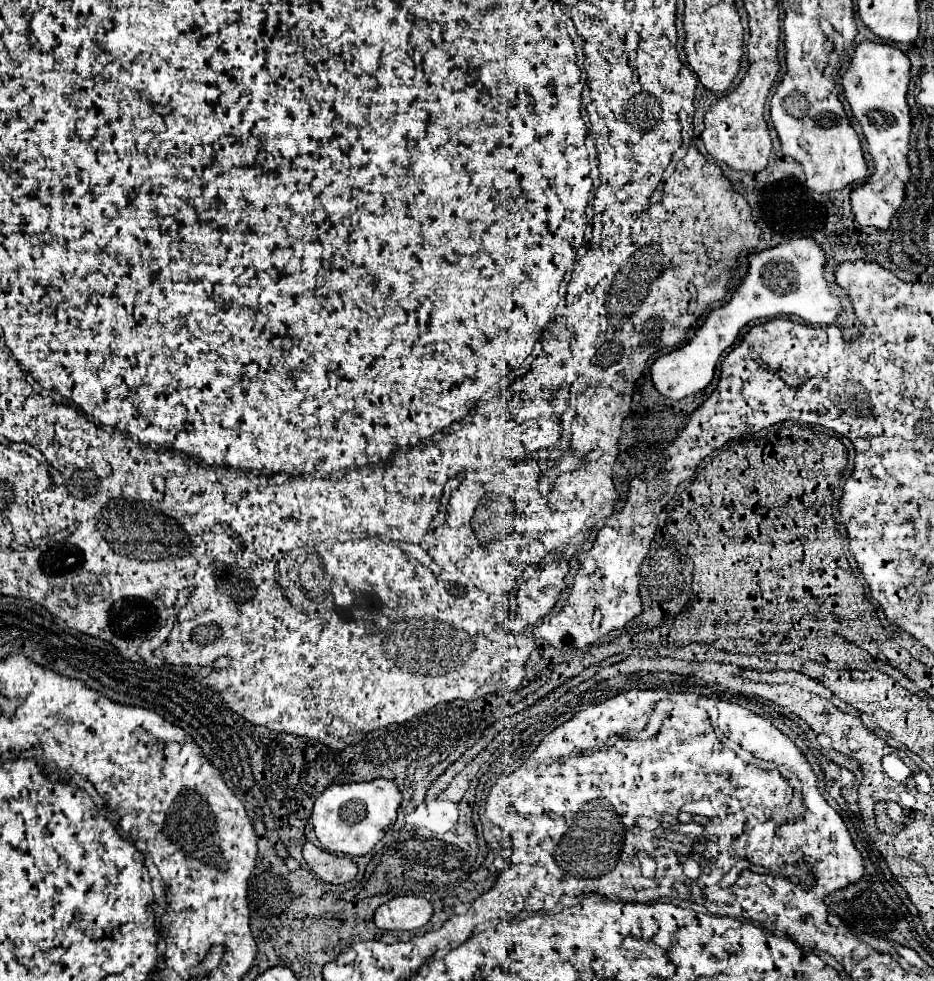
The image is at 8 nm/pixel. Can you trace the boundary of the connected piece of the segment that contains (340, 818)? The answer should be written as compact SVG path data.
M386 779L330 785L314 803L312 825L318 841L328 851L344 855L366 855L384 837L386 827L396 821L400 803L402 795L398 787Z

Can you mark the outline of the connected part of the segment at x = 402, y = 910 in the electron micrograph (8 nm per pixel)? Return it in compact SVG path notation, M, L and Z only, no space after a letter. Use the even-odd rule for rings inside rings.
M396 897L382 903L374 913L374 923L382 931L412 931L426 925L432 905L422 897Z

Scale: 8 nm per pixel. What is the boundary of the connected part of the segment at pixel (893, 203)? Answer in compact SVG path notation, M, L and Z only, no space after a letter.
M862 41L852 59L848 71L842 75L842 91L844 97L852 109L852 115L856 123L860 125L864 137L866 137L866 147L870 157L874 159L874 173L850 195L850 205L852 213L858 225L862 227L874 227L874 229L888 229L890 219L894 211L904 203L904 191L906 191L906 181L910 179L910 167L908 167L908 145L910 145L910 129L912 129L912 117L910 117L910 107L906 103L906 91L910 83L910 59L902 53L900 47L888 45L888 43L876 43L876 41Z

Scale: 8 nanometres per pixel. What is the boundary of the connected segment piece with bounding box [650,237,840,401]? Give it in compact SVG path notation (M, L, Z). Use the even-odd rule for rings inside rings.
M806 237L784 241L760 253L750 253L748 273L740 279L732 299L726 305L716 307L686 345L654 361L650 373L656 391L678 401L706 389L714 377L714 369L722 351L728 349L736 341L740 329L754 319L774 319L788 315L798 317L808 325L832 325L840 313L840 297L832 295L832 289L824 279L824 265L826 257L822 247L814 239Z

